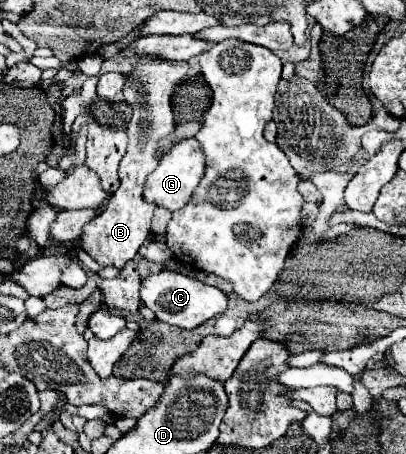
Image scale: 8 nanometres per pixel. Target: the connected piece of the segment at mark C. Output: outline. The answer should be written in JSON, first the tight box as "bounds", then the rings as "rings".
{"bounds":[141,271,229,329],"rings":[[[161,271],[143,279],[141,301],[157,315],[159,321],[165,321],[181,329],[195,329],[203,325],[207,319],[221,315],[227,309],[229,299],[221,289],[205,285],[193,277],[185,277],[175,271]]]}

